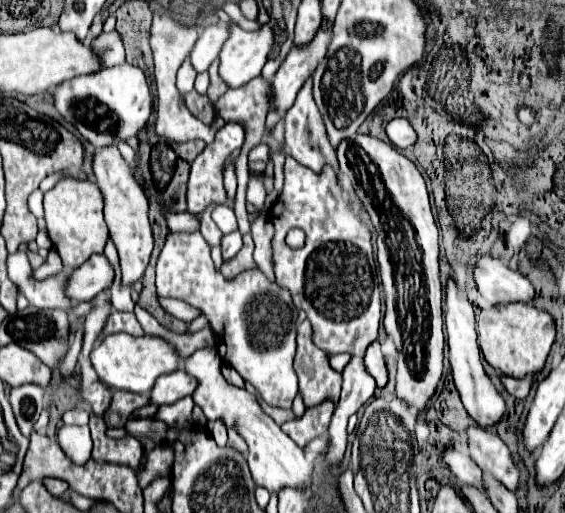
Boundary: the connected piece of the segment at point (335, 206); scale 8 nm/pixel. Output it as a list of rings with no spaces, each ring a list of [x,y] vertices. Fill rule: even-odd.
[[[289,156],[285,162],[285,186],[273,204],[269,218],[275,226],[273,260],[277,284],[287,288],[293,296],[293,304],[307,312],[307,318],[315,332],[315,344],[319,348],[327,350],[329,354],[353,354],[353,360],[343,370],[341,400],[335,406],[335,414],[327,430],[327,460],[339,462],[347,446],[349,416],[355,414],[365,402],[369,402],[377,388],[375,380],[365,372],[363,366],[363,354],[367,346],[377,338],[381,324],[381,290],[377,266],[373,260],[371,232],[363,224],[359,210],[341,190],[337,174],[331,166],[325,166],[317,174],[311,168],[297,164]],[[291,228],[301,228],[305,232],[303,248],[293,250],[285,244],[285,236]]]

